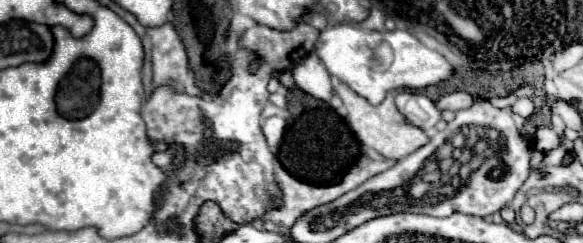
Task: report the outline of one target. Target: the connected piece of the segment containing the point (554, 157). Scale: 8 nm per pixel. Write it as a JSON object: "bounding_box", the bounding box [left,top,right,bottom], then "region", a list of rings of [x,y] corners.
{"bounding_box":[544,146,566,166],"region":[[[560,146],[560,148],[552,150],[552,152],[546,152],[546,156],[544,156],[544,166],[556,166],[556,164],[560,164],[560,162],[564,160],[564,156],[566,156],[564,146]]]}

